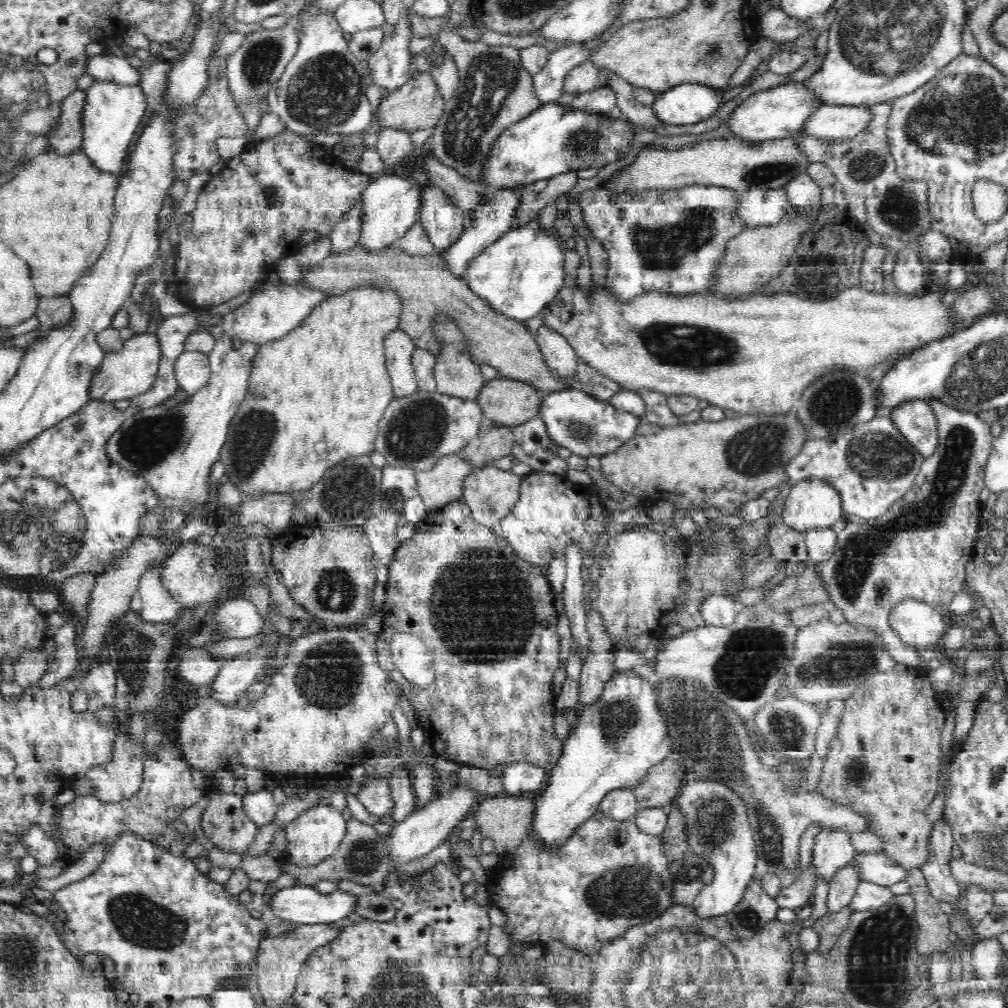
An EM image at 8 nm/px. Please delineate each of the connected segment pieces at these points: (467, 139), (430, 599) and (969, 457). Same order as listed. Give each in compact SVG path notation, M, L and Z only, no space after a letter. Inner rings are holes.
M442 30L439 42L448 55L452 55L456 63L460 86L456 94L448 102L445 102L443 116L433 126L434 134L430 138L432 144L432 156L442 164L453 168L468 180L482 181L482 172L488 160L488 153L492 150L496 140L509 128L511 124L518 122L532 114L536 108L542 108L542 103L534 95L534 80L530 72L522 67L519 50L510 46L491 46L482 42L471 42L458 36L456 32Z
M458 498L437 511L428 512L426 518L416 523L415 533L411 538L406 539L401 546L397 548L392 563L389 566L389 576L387 584L387 600L384 603L383 630L377 635L377 659L384 670L392 668L390 662L391 652L389 649L392 637L397 633L412 633L420 636L427 646L430 656L433 658L433 667L435 668L435 678L432 684L427 687L416 687L410 685L407 687L405 696L414 707L415 718L419 728L423 731L426 740L431 744L434 756L452 760L461 765L470 765L471 767L483 768L496 771L502 764L514 764L515 762L532 763L534 766L552 768L557 758L562 754L563 742L554 729L555 708L552 689L555 688L554 674L560 664L560 636L557 632L557 623L559 614L555 610L553 599L553 589L550 587L547 578L544 578L544 590L542 588L528 588L530 584L526 582L530 576L524 570L510 568L514 566L514 550L509 542L492 531L492 528L482 526L472 516L470 509L462 498ZM542 622L548 622L544 626Z
M928 400L928 403L934 411L938 422L939 445L937 446L936 452L932 454L932 456L929 456L923 460L923 464L919 468L919 473L915 480L916 486L914 486L914 488L912 488L912 490L910 490L910 492L908 492L908 494L906 494L906 496L902 499L894 502L891 509L884 514L884 516L880 516L870 521L847 519L845 528L837 534L837 543L834 550L834 556L830 558L830 560L815 564L818 568L818 577L822 579L822 585L824 585L826 591L828 591L828 595L830 595L829 600L836 609L842 612L844 618L846 619L846 623L854 627L862 627L862 629L868 627L870 631L874 631L874 633L881 638L883 647L891 656L893 662L897 662L897 664L904 664L909 667L925 667L927 664L922 661L917 649L902 643L899 638L892 633L889 618L893 606L896 606L896 603L902 602L904 599L912 598L918 599L920 602L930 603L932 606L948 607L954 596L962 592L970 595L971 599L976 598L977 592L975 592L975 590L969 590L968 588L967 566L980 553L979 530L984 523L980 515L981 503L978 500L978 496L980 496L982 488L985 487L984 473L986 470L988 457L991 454L994 439L990 433L990 426L978 417L978 413L960 412L960 410L952 408L952 406L941 404L938 400Z

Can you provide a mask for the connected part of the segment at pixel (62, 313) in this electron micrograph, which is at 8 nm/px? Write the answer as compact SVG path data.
M65 295L52 298L39 297L35 315L39 320L39 328L46 333L49 329L68 325L72 321L73 304Z

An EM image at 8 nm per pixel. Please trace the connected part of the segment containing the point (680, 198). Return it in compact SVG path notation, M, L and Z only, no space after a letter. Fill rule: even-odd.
M692 183L662 190L654 187L654 190L644 190L642 194L632 190L618 192L622 196L612 196L606 190L585 190L578 200L584 221L594 238L608 251L608 276L604 284L608 294L619 304L632 302L644 293L684 296L700 291L704 294L704 290L709 287L715 263L728 240L747 229L744 221L734 215L738 206L735 192L707 183Z

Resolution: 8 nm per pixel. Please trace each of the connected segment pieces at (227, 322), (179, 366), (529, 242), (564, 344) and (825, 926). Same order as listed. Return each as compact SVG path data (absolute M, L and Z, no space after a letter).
M286 284L262 285L246 303L223 316L222 322L215 325L216 333L226 331L225 336L247 339L248 342L258 343L258 346L265 346L273 340L286 337L327 298L326 291L316 287Z
M184 351L176 359L175 377L179 386L183 387L185 396L193 395L201 387L208 384L211 376L209 367L209 355L202 351Z
M538 221L516 226L497 238L496 242L485 247L476 258L471 260L464 273L464 280L469 288L484 300L493 312L502 313L506 317L522 322L538 316L567 284L568 279L564 271L564 252L560 247L560 236L558 237L556 232L554 235L540 227Z
M542 325L537 330L536 341L552 370L558 371L558 375L562 377L575 375L578 366L576 352L558 331Z
M845 906L838 910L838 912L828 911L824 916L818 918L814 924L811 924L812 930L815 930L820 937L816 952L826 954L831 950L832 946L836 944L837 938L848 926L852 913L852 909Z

